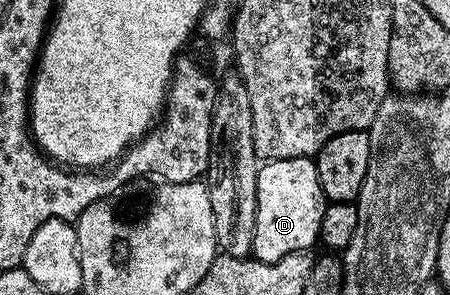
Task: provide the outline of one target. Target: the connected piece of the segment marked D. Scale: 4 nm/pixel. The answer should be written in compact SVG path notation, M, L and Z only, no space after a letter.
M301 156L300 158L284 158L283 160L268 160L259 167L258 177L256 178L256 230L254 231L254 250L253 259L260 262L280 262L280 258L284 258L293 252L304 252L313 249L313 244L319 243L322 235L322 215L326 209L328 201L322 194L320 186L320 178L318 177L317 163L311 157Z

